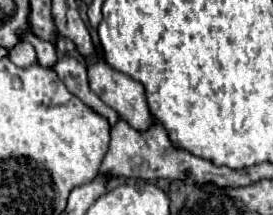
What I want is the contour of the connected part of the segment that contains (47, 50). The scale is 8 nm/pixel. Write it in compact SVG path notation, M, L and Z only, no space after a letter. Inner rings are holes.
M21 32L19 38L23 38L25 42L33 44L33 48L37 50L37 60L39 60L39 64L41 64L43 68L53 68L53 66L57 64L59 56L57 56L55 46L53 46L51 42L45 42L45 40L41 40L41 38L33 36L33 34L25 34L25 32Z

